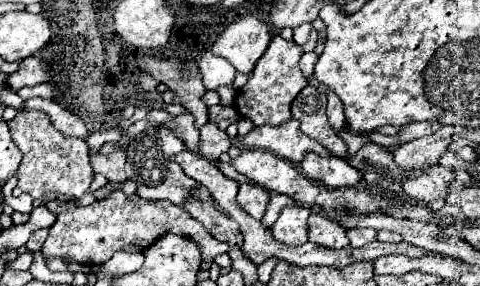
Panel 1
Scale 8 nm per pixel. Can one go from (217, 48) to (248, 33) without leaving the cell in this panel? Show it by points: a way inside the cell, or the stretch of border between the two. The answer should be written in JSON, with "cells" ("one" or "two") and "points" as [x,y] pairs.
{"cells":"one","points":[[233,37]]}

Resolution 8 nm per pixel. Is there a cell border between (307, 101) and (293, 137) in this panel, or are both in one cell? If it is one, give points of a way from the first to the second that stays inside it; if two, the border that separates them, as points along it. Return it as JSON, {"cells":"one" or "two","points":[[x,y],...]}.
{"cells":"two","points":[[292,118],[296,118],[300,122],[300,129],[305,134],[314,138],[326,149],[329,149],[331,155]]}

